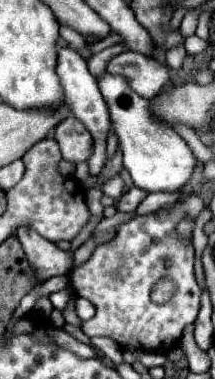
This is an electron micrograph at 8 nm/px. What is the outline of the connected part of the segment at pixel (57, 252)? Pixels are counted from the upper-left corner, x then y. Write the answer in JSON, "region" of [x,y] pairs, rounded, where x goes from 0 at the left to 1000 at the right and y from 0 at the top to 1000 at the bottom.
{"region":[[[93,602],[93,607],[74,607],[74,623],[93,628],[93,644],[102,644],[140,697],[167,712],[177,749],[195,749],[214,734],[326,718],[335,691],[344,691],[326,665],[279,660],[260,644],[242,644],[214,628],[195,628],[186,617],[167,617],[167,607]]]}

